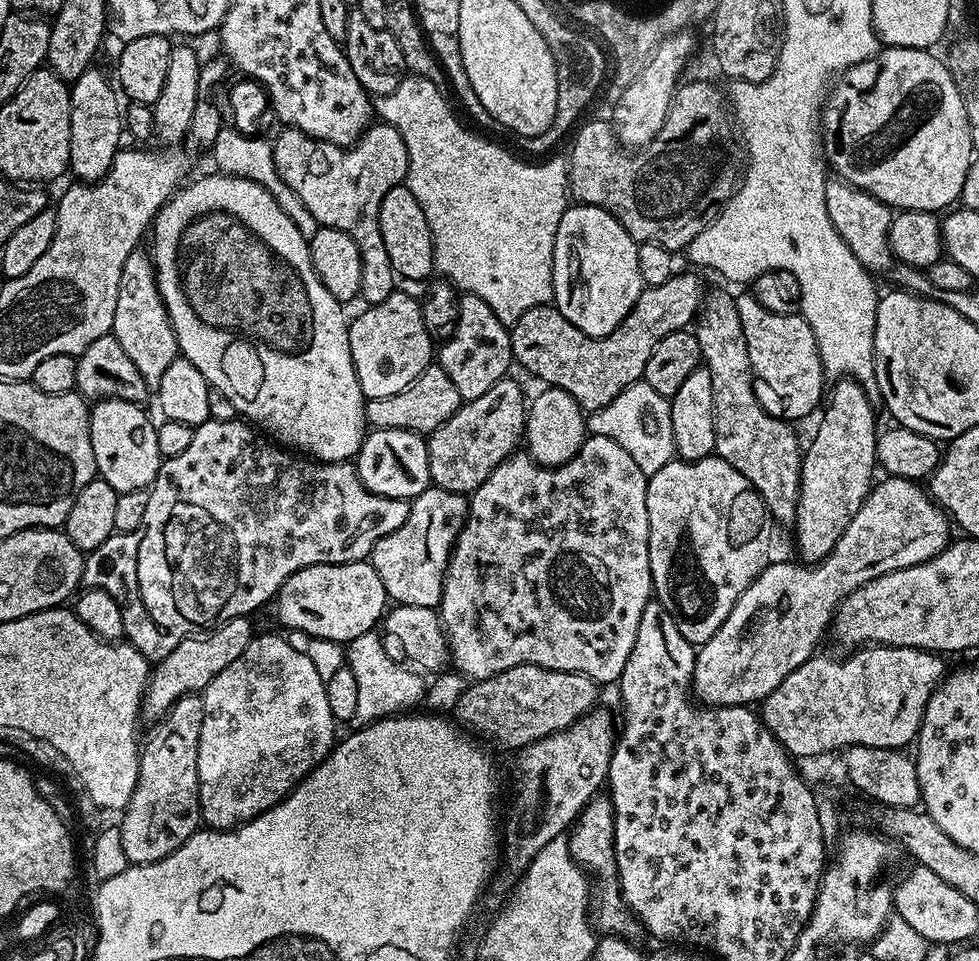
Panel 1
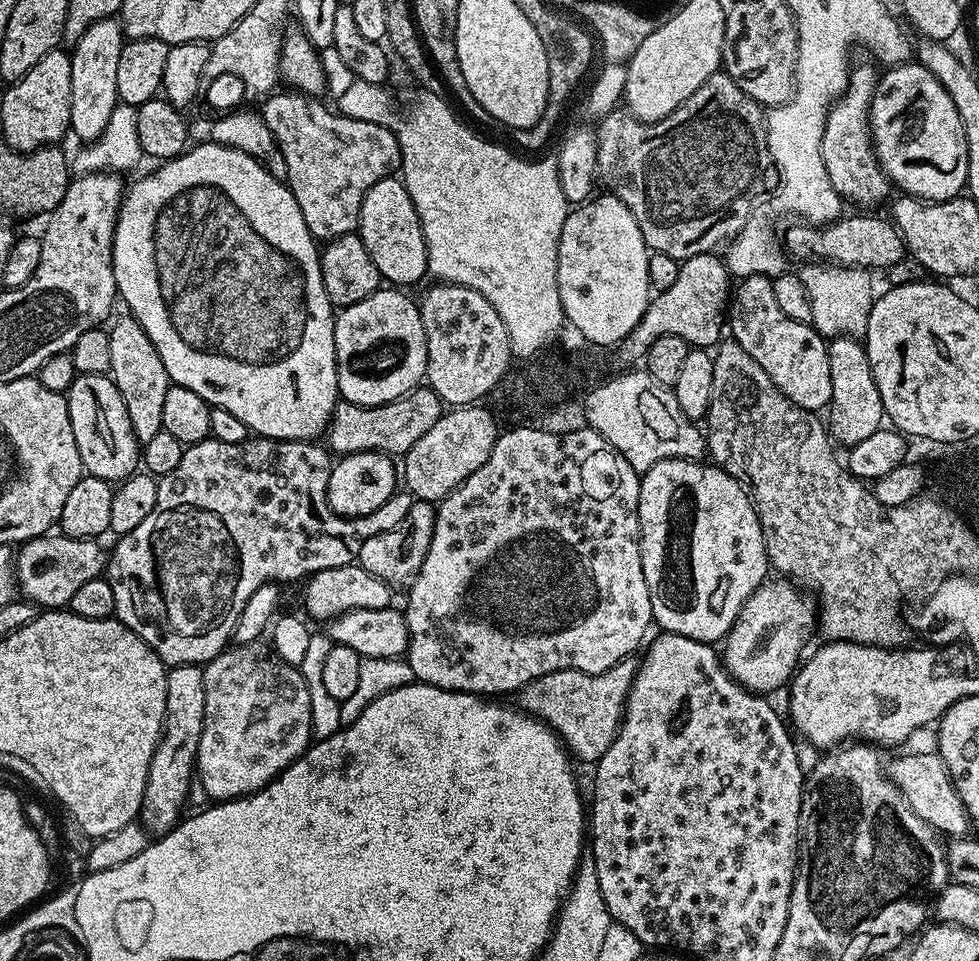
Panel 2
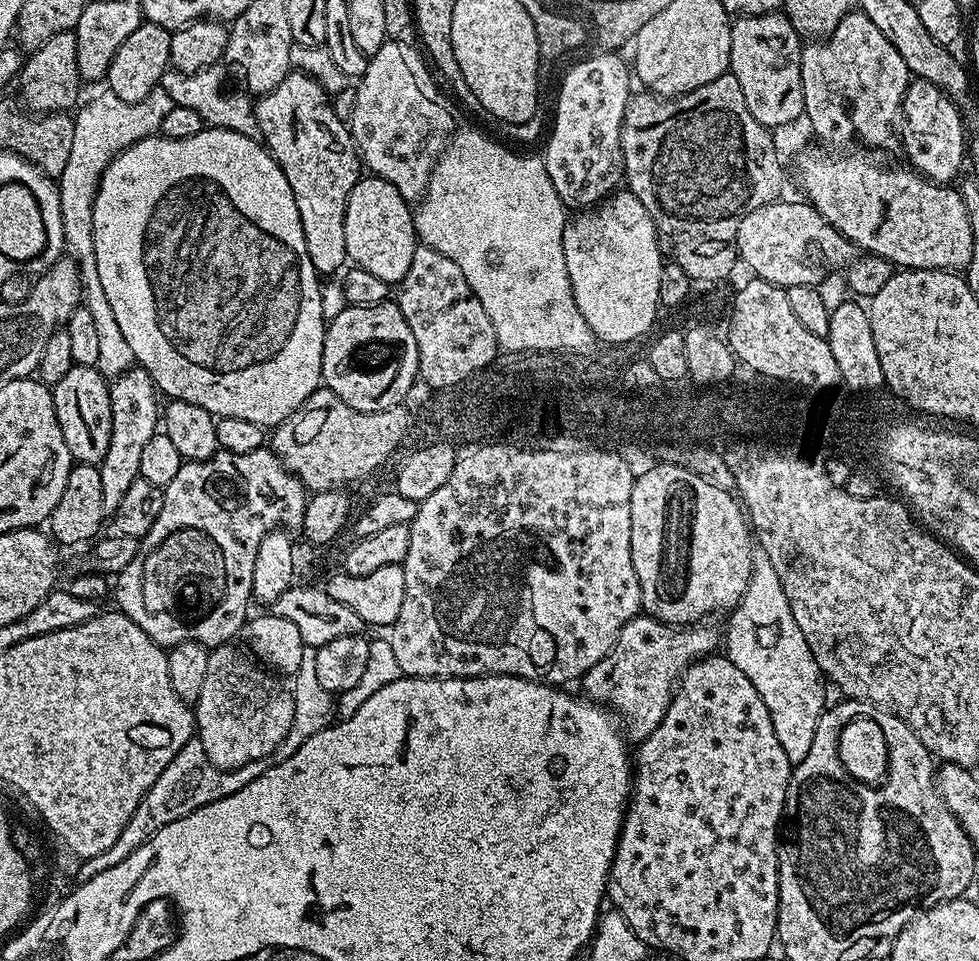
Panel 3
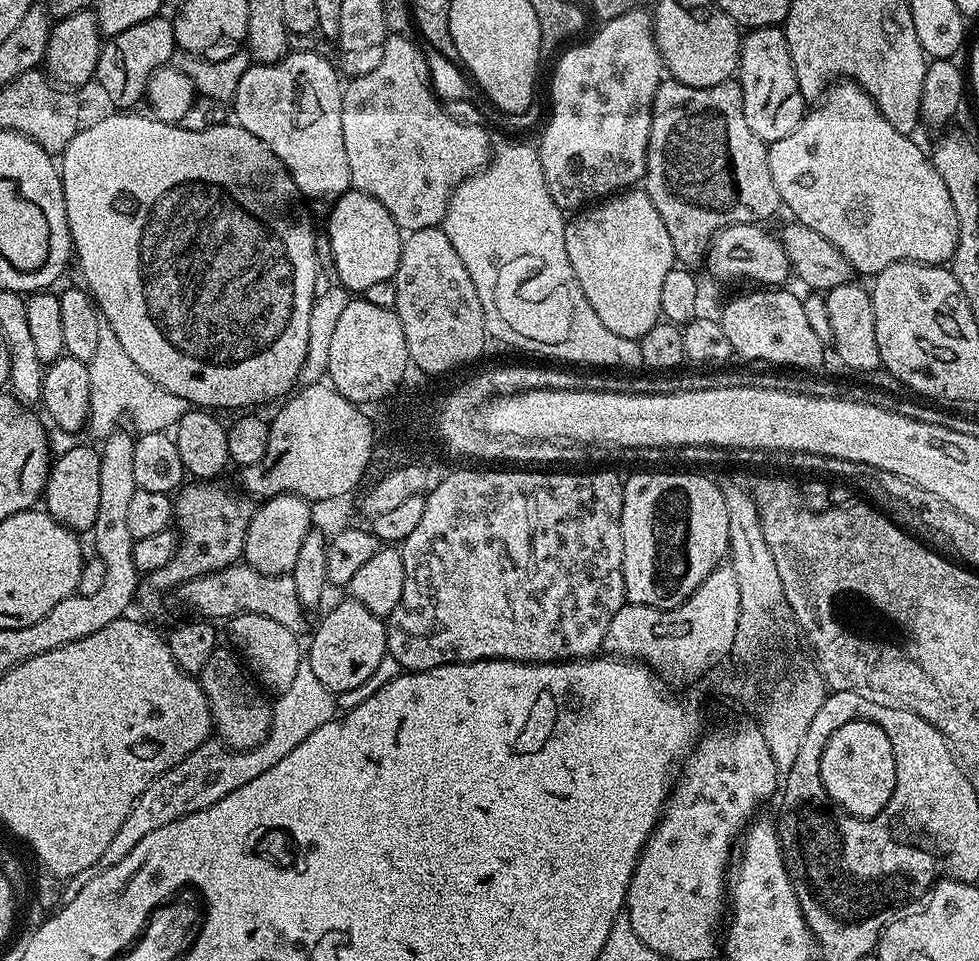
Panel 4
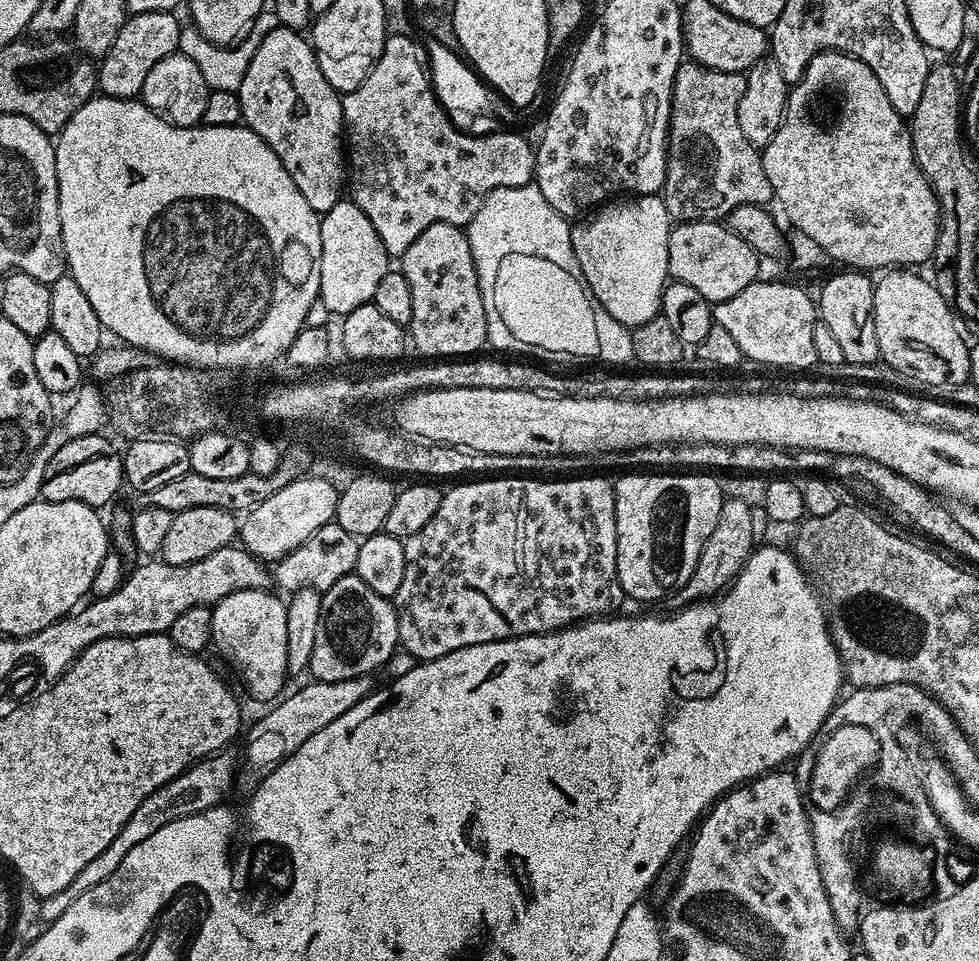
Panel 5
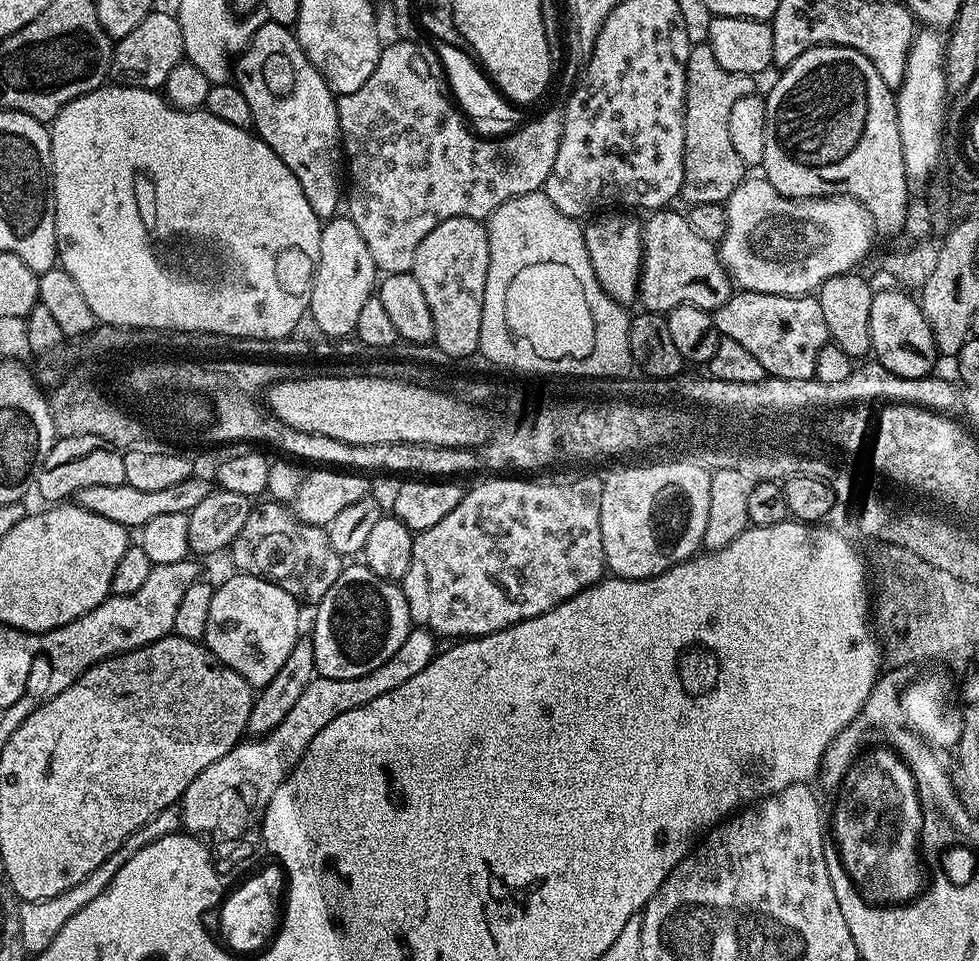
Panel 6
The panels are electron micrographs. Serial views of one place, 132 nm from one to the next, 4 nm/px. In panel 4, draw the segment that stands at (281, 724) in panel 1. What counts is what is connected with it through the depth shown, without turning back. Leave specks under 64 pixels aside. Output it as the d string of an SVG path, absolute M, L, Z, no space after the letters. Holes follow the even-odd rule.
M218 646L214 654L210 654L210 662L206 662L206 666L199 672L198 679L210 702L215 735L230 748L257 748L272 729L272 704L264 701L265 693L252 680L253 685L248 681L249 673L242 667L237 653L229 651L224 646Z

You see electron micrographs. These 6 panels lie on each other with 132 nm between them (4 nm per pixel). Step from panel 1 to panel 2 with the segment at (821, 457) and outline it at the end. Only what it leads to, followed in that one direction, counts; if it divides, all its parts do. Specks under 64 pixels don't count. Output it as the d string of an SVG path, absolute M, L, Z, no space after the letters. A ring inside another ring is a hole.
M838 336L829 339L827 346L830 358L832 403L826 409L826 420L830 425L831 435L839 443L841 440L844 446L851 446L862 442L862 438L870 438L870 434L877 432L885 423L882 394L878 394L878 386L874 382L874 374L870 370L868 349L859 339Z

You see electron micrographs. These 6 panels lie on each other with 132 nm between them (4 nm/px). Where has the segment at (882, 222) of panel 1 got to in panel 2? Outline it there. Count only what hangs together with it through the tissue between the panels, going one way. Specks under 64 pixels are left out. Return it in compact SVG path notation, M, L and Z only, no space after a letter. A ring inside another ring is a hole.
M860 64L848 73L848 89L837 98L836 103L828 111L826 126L822 134L822 162L826 166L826 174L830 174L830 186L834 186L836 193L840 195L841 201L857 204L860 210L876 210L884 199L887 201L890 181L887 175L876 163L876 154L872 151L872 134L868 126L868 111L872 105L872 95L876 89L878 72L875 72L868 64Z

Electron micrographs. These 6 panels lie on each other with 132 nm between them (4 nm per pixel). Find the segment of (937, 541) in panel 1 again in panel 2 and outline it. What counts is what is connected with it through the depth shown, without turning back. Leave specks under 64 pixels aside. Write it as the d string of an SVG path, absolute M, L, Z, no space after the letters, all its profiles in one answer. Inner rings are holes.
M787 578L765 579L750 594L750 598L742 606L738 618L732 624L727 636L722 641L722 659L724 669L744 688L757 694L769 694L791 681L798 665L801 663L800 651L804 648L804 640L808 640L818 628L818 608L803 596L805 593L793 581Z

